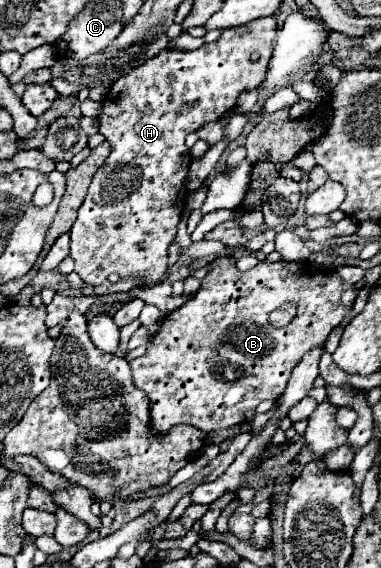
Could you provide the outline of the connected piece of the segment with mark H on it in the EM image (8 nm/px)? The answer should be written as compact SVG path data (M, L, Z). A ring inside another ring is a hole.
M263 17L252 21L252 25L226 29L218 41L206 43L196 51L164 49L132 73L114 81L98 115L98 131L110 143L110 157L96 171L88 195L70 229L70 257L76 263L74 271L84 283L100 285L110 273L118 273L120 277L144 275L144 287L152 287L168 273L168 247L176 237L176 227L184 209L184 179L192 161L184 139L206 123L222 119L224 113L230 113L236 107L238 95L244 89L254 89L264 81L278 27L280 23L276 17ZM252 53L260 53L260 59L252 61Z

